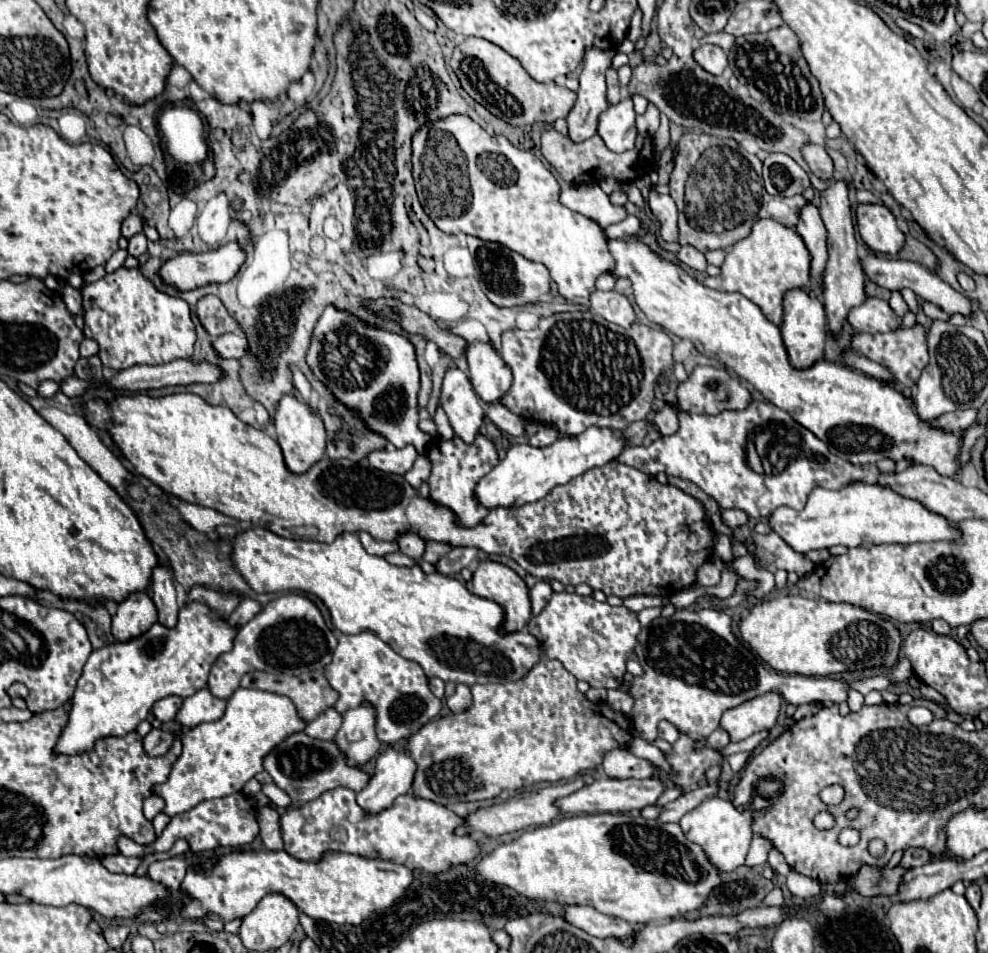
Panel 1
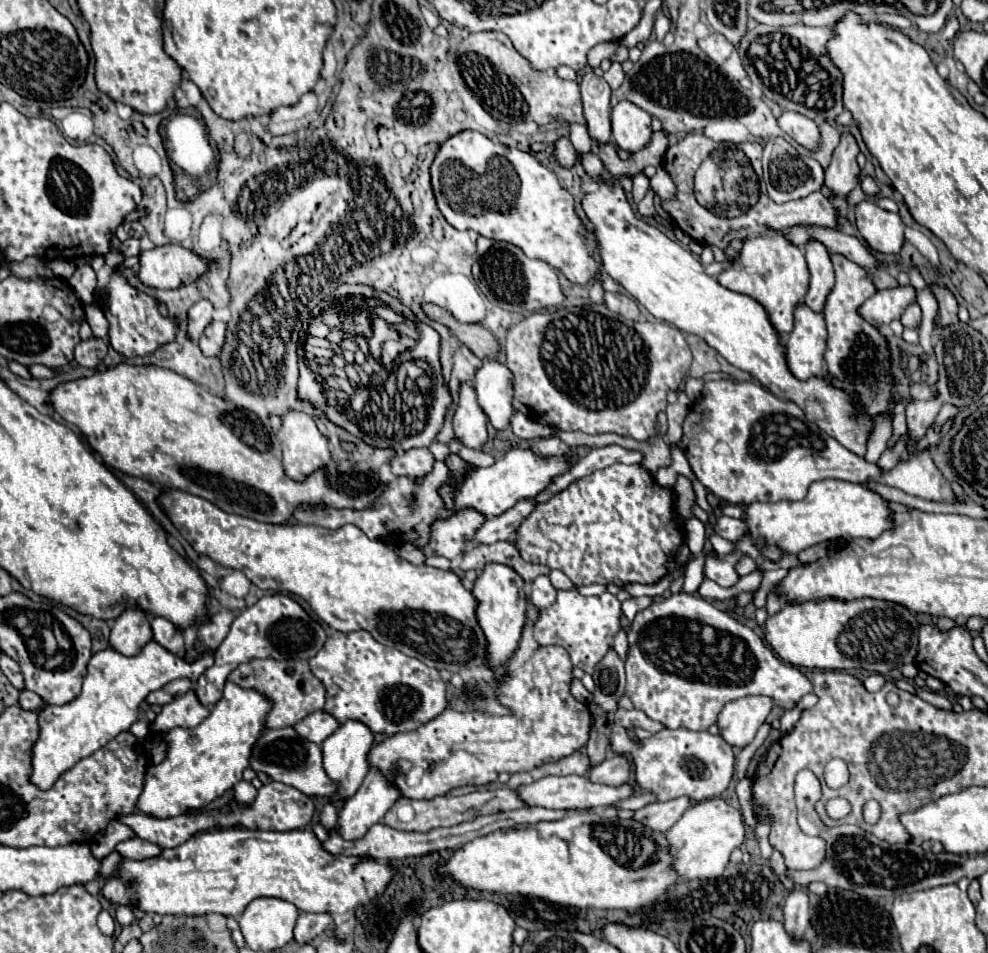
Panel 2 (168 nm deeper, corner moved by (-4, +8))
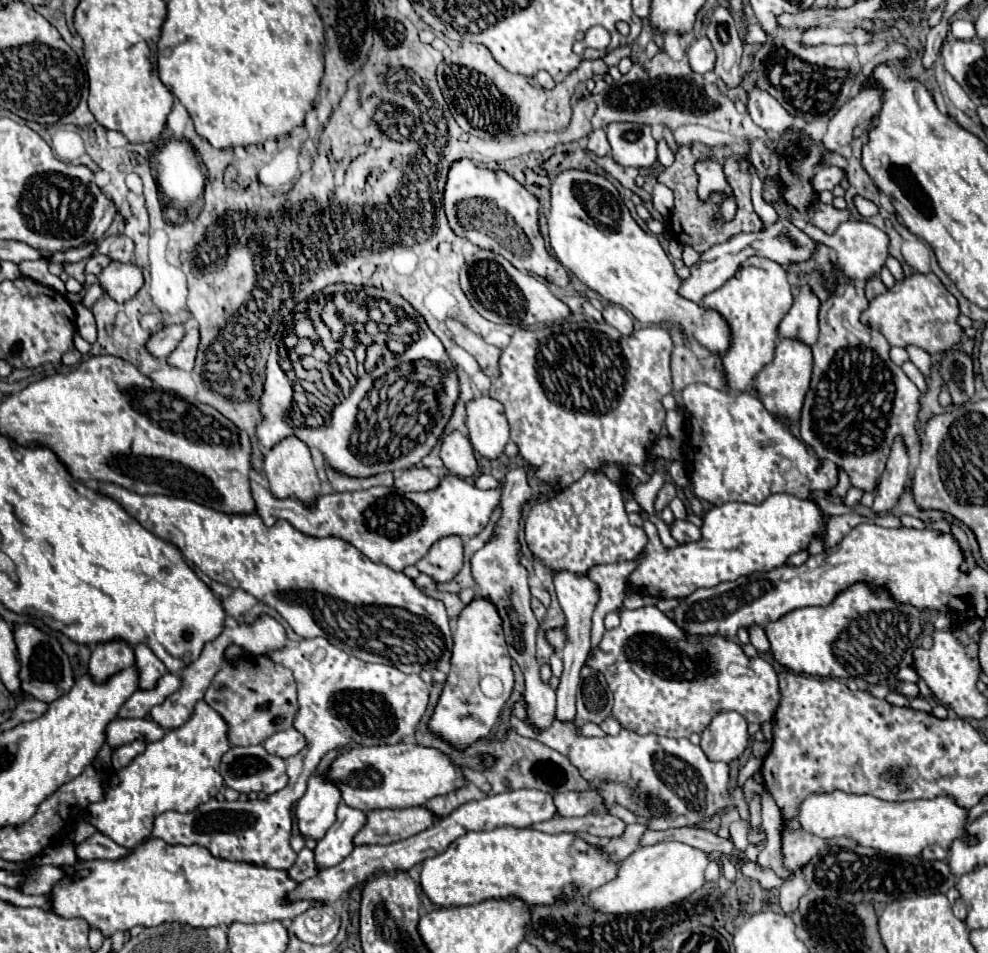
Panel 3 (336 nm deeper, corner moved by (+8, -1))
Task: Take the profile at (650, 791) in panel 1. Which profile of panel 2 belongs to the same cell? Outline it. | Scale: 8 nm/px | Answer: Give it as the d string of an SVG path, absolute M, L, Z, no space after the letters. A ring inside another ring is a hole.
M566 775L566 777L544 777L540 781L534 781L530 785L520 785L516 787L518 799L528 805L528 807L546 807L546 809L588 809L588 807L606 807L612 805L620 799L626 799L632 795L632 785L620 785L616 789L608 785L596 785L588 781L588 777L576 777L576 775Z

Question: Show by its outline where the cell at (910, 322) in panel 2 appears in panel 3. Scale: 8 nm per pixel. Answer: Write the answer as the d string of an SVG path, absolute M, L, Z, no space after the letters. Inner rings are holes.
M906 346L906 352L910 354L910 360L918 366L918 370L926 376L928 370L930 370L930 366L932 366L932 358L930 358L930 354L928 354L926 350L918 348L918 346Z

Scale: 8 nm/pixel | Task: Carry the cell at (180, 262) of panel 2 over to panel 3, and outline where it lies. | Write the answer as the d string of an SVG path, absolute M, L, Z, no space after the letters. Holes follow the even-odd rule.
M112 262L102 270L98 280L104 286L106 294L116 302L128 302L144 286L144 270L132 262Z

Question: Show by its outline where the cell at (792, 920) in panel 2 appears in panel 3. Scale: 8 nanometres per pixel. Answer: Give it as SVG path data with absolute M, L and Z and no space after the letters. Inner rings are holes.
M796 872L796 878L788 880L782 888L780 888L780 896L778 896L778 904L784 910L784 914L792 914L798 910L798 900L800 896L808 890L804 878L800 872Z

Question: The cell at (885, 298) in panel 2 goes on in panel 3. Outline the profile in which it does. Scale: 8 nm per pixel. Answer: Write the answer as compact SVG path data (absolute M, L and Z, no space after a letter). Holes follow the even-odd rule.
M912 274L908 278L904 278L902 282L896 282L886 294L882 296L876 296L870 306L862 312L860 316L860 322L870 326L870 328L876 328L878 332L884 334L884 338L892 344L892 346L908 346L908 344L914 344L914 346L920 346L924 348L928 354L938 354L942 350L948 350L952 346L956 346L960 340L962 340L962 328L956 324L956 316L960 314L958 310L958 302L956 298L942 286L942 282L938 280L936 274Z

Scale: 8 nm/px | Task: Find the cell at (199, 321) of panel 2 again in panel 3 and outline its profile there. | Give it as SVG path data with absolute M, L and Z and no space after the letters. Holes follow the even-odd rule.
M182 324L166 326L148 340L148 350L156 358L168 358L168 354L172 354L172 350L180 344L180 338L184 338L184 326Z

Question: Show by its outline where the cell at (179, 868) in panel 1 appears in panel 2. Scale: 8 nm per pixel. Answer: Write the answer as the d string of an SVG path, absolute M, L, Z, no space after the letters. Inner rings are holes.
M132 837L132 839L120 841L120 843L116 845L116 851L118 851L122 857L132 857L132 859L142 861L144 857L156 857L156 853L160 853L160 847L158 847L158 845L152 845L150 841Z

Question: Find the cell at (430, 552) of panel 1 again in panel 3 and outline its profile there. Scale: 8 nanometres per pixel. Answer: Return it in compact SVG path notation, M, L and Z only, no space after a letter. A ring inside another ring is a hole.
M442 538L416 562L416 568L434 578L438 584L452 580L462 568L462 538Z

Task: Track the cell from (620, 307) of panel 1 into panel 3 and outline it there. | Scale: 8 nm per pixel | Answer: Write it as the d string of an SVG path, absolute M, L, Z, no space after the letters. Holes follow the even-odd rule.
M606 304L606 306L602 308L602 316L604 316L604 320L606 320L610 326L614 326L620 334L624 334L624 336L632 334L632 318L630 318L630 314L628 314L624 308L620 308L620 306L616 306L616 304Z

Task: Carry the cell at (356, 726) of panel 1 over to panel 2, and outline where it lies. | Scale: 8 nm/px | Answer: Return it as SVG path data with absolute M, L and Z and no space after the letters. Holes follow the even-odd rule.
M346 721L344 725L340 725L340 729L336 729L332 733L332 737L328 737L324 743L322 743L322 759L324 759L324 771L326 775L336 783L336 793L332 797L332 805L336 809L342 809L344 801L350 799L358 787L362 785L364 781L364 775L368 773L368 763L366 763L366 755L368 755L368 749L372 747L374 743L374 737L372 737L372 731L360 723L360 721Z

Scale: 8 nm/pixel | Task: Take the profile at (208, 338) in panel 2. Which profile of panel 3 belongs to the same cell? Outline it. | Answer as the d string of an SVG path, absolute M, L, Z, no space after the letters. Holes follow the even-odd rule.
M188 320L186 322L186 336L178 344L178 348L168 356L168 364L176 366L180 370L192 372L194 360L196 360L196 352L198 352L198 344L200 344L200 330L194 324L190 326L190 320Z

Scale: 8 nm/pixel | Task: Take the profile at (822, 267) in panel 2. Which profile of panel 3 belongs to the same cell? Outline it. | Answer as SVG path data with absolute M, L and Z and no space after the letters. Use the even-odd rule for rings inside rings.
M810 286L798 288L792 308L782 318L778 330L784 338L798 338L806 344L814 344L818 338L818 306L820 300Z

